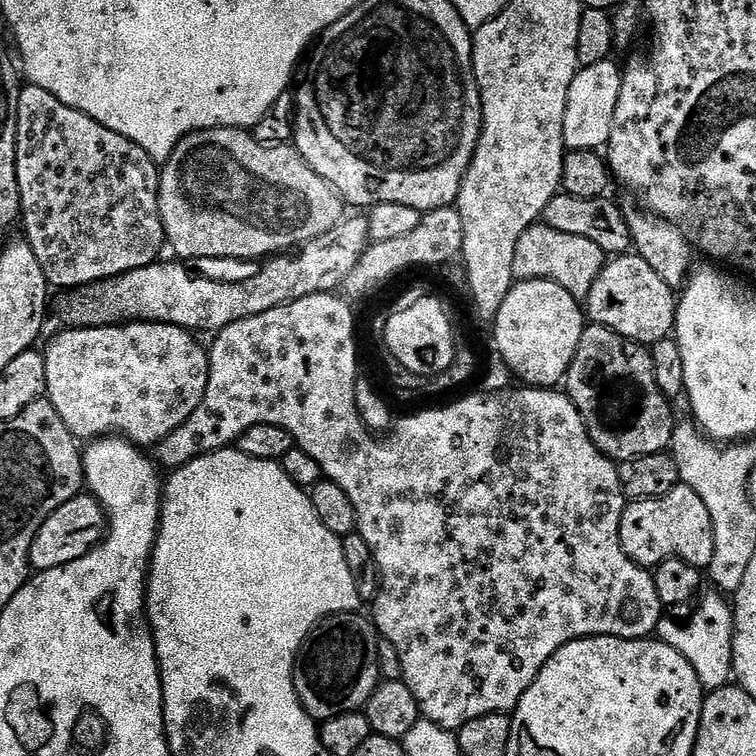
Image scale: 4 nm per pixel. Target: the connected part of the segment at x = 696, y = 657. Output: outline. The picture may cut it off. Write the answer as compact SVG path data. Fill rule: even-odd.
M719 591L706 592L699 597L695 605L696 613L685 624L679 624L670 618L661 619L660 624L664 627L664 633L659 639L674 646L674 650L678 650L678 654L682 654L682 658L686 658L690 666L694 666L694 674L698 674L698 682L704 689L727 688L734 676L732 670L734 608L729 601L728 604L724 601L727 599Z

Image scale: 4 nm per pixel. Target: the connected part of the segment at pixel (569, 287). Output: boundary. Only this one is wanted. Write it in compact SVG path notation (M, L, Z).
M537 222L531 224L518 238L514 246L513 281L549 280L562 290L569 292L575 300L587 301L590 290L604 269L606 254L590 238L578 238L578 234L562 234L562 230L554 230L549 224Z

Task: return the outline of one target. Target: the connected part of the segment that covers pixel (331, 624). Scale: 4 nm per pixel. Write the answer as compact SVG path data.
M344 612L320 621L300 647L292 677L302 706L317 722L361 711L382 680L375 623L360 612Z

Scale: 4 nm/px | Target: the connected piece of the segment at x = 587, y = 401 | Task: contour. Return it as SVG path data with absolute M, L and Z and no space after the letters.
M589 323L585 327L582 334L582 342L578 342L578 350L574 354L574 362L568 367L566 377L566 395L569 400L574 402L574 406L578 410L578 414L582 414L586 430L590 434L592 444L598 446L598 450L602 455L608 457L613 462L623 462L626 460L637 460L643 456L659 456L667 453L672 447L672 433L678 427L678 420L672 417L673 401L668 400L662 390L658 390L658 378L654 378L654 362L652 361L652 353L643 344L635 344L632 340L627 340L626 337L620 336L614 330L604 327L603 324Z

